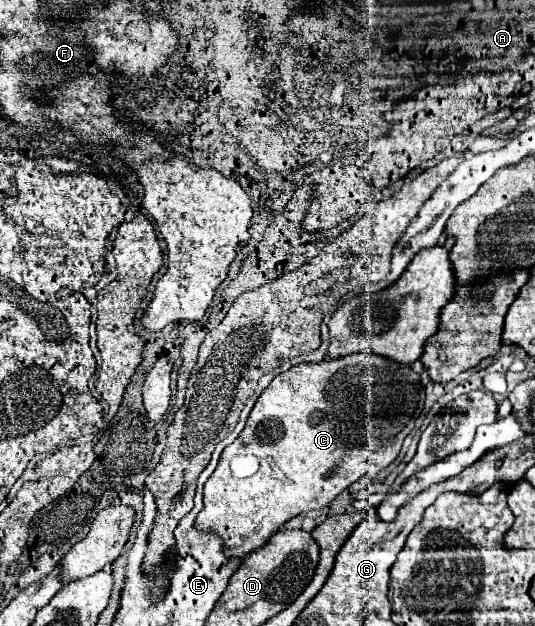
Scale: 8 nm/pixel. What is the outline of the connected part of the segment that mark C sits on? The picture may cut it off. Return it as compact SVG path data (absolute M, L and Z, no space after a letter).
M361 353L361 355L347 355L341 359L331 359L331 361L321 361L321 363L301 363L291 367L285 373L279 373L269 387L259 395L257 403L253 405L245 429L241 431L241 435L221 453L219 465L213 471L213 475L207 479L203 495L205 495L205 507L199 511L197 515L197 531L201 533L215 533L221 541L223 541L223 551L227 555L227 559L243 559L245 555L249 555L251 551L261 549L273 533L277 533L289 519L307 513L311 509L321 509L325 505L329 505L341 491L345 491L351 483L355 483L357 479L361 479L363 475L369 475L371 479L375 479L383 469L387 469L395 457L401 451L401 443L403 439L413 431L415 427L415 419L417 415L423 411L423 401L425 401L425 387L421 385L421 379L417 373L413 373L413 369L409 365L399 365L393 363L385 357L373 355L373 353Z

